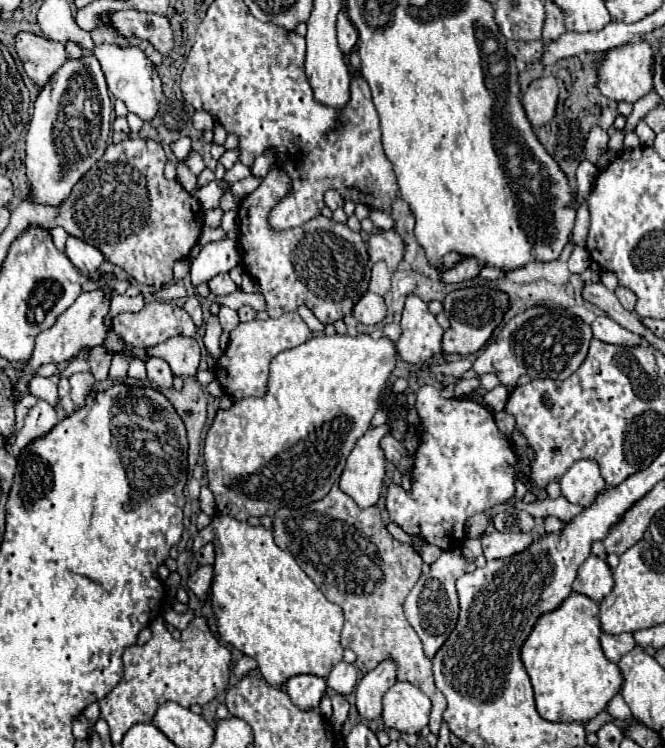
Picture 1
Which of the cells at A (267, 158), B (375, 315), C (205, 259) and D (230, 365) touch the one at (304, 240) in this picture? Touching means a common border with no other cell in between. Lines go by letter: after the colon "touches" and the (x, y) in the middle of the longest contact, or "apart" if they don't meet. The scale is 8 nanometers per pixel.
A: touches (269, 170)
B: touches (355, 301)
C: touches (240, 249)
D: touches (281, 314)

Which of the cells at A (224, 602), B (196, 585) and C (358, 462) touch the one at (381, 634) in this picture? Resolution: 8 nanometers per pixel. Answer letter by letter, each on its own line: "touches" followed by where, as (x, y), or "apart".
A: touches (315, 583)
B: apart
C: touches (352, 499)

